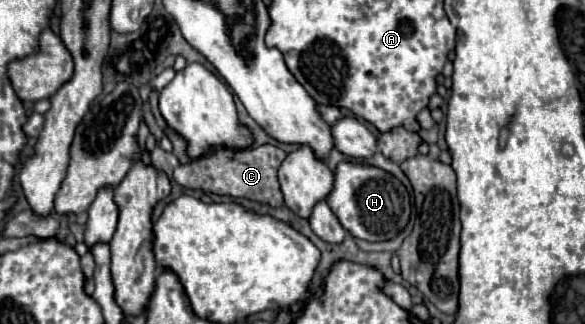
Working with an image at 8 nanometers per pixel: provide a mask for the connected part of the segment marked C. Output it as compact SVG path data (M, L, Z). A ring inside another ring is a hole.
M253 146L251 150L245 152L229 152L225 148L215 150L209 158L203 158L201 162L195 164L181 164L175 168L173 178L179 186L191 188L191 190L203 190L203 192L213 192L219 196L233 196L233 198L247 198L255 202L269 204L273 208L283 206L283 194L279 190L277 182L277 170L283 164L283 158L287 154L277 148L277 146Z

